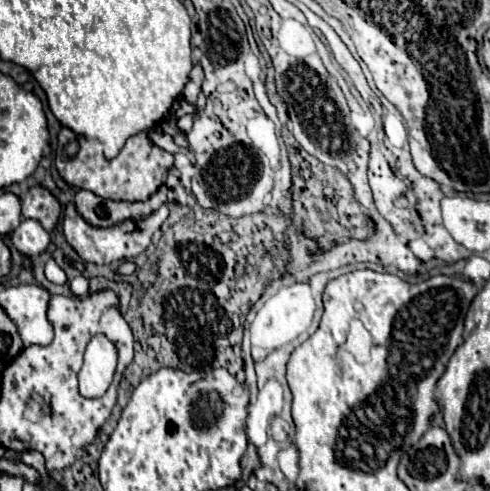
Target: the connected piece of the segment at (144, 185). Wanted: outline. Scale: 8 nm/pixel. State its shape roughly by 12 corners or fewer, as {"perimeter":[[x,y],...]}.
{"perimeter":[[63,127],[55,167],[69,185],[145,201],[175,159],[147,133],[105,159],[99,141]]}

